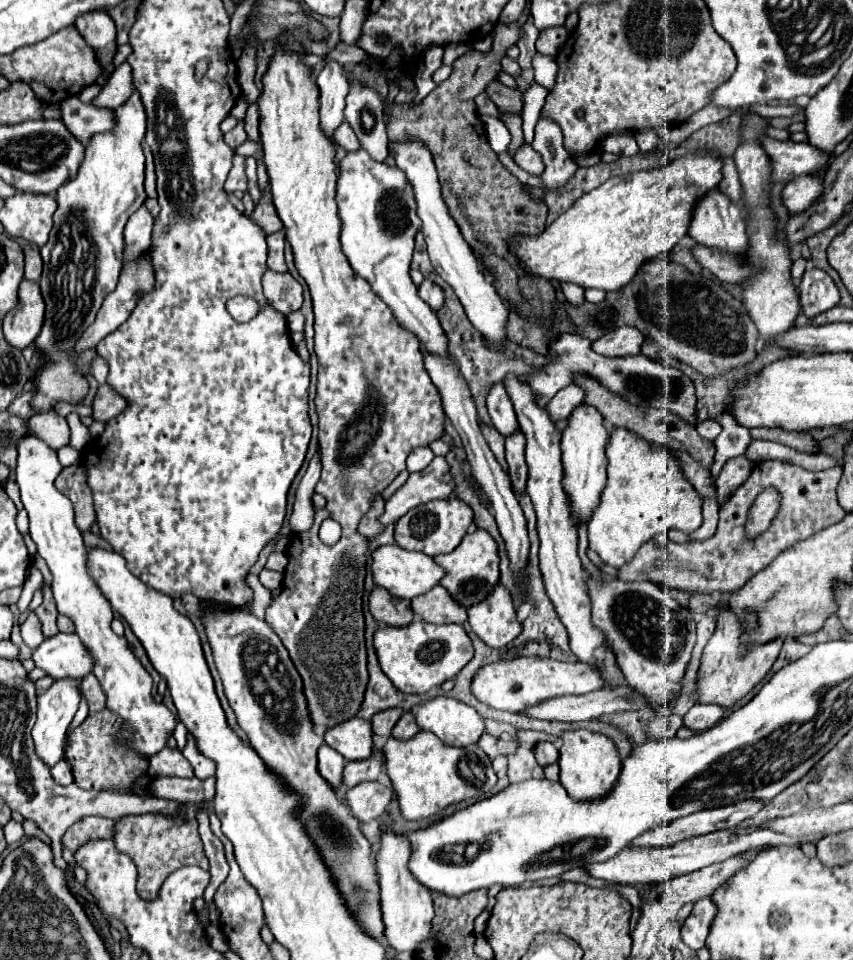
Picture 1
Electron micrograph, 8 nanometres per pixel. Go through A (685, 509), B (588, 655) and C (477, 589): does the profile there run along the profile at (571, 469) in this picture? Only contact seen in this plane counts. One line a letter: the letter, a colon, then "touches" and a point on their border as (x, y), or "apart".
A: touches (606, 475)
B: touches (563, 474)
C: apart

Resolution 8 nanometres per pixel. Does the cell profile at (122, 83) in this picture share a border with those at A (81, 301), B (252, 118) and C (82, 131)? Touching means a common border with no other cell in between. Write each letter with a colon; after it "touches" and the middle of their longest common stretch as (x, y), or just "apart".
A: touches (127, 100)
B: apart
C: touches (102, 107)

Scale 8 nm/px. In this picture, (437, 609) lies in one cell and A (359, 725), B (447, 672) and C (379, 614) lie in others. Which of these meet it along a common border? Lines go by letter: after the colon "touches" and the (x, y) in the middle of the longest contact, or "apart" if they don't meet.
A: apart
B: touches (438, 623)
C: touches (412, 609)

